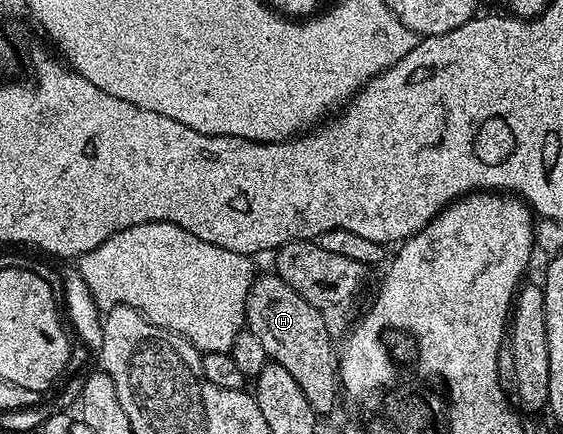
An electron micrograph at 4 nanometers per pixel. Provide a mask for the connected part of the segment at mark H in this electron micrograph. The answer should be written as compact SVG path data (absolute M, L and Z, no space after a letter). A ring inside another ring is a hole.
M274 273L256 274L245 301L246 330L252 331L261 345L265 345L268 360L292 375L293 381L309 401L316 416L323 417L341 399L341 384L337 374L337 347L331 344L331 331L320 308L309 305L301 293L297 293Z

